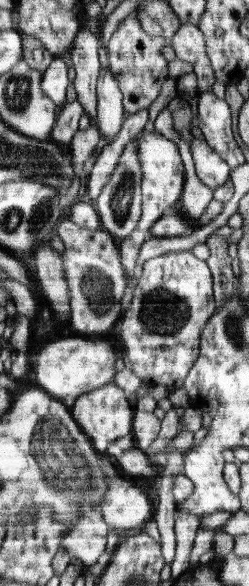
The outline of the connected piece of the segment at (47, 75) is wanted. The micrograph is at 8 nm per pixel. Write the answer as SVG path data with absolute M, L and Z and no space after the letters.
M54 57L47 70L42 73L41 88L55 104L65 104L67 90L72 80L72 71L61 57Z

